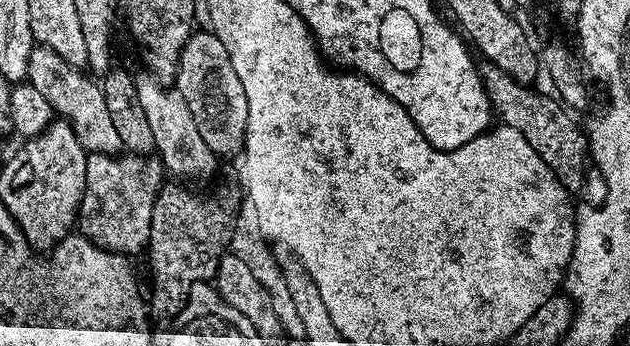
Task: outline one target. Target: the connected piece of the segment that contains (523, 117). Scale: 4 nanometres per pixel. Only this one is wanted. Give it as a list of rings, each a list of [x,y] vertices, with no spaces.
[[[486,65],[481,68],[482,84],[490,102],[493,114],[500,117],[503,124],[516,129],[532,145],[559,179],[567,192],[575,193],[584,183],[586,163],[588,167],[588,135],[578,128],[575,116],[557,98],[549,99],[530,85],[519,85],[495,67]]]

